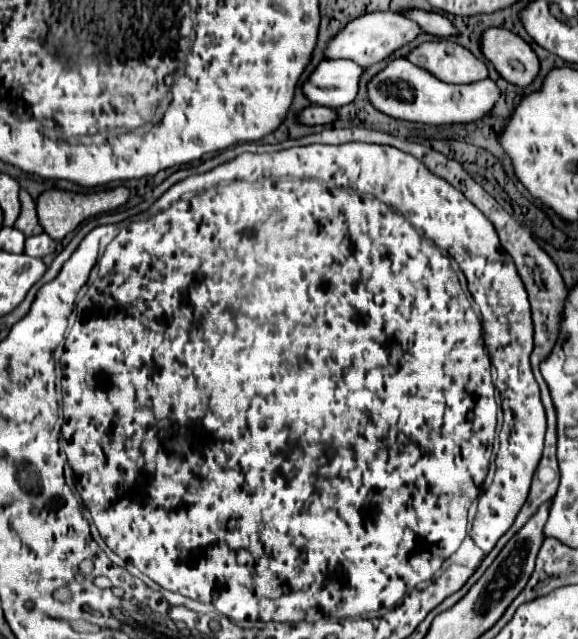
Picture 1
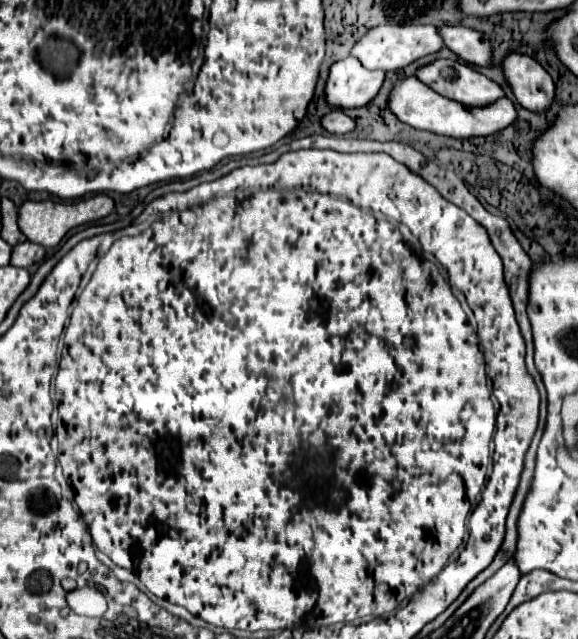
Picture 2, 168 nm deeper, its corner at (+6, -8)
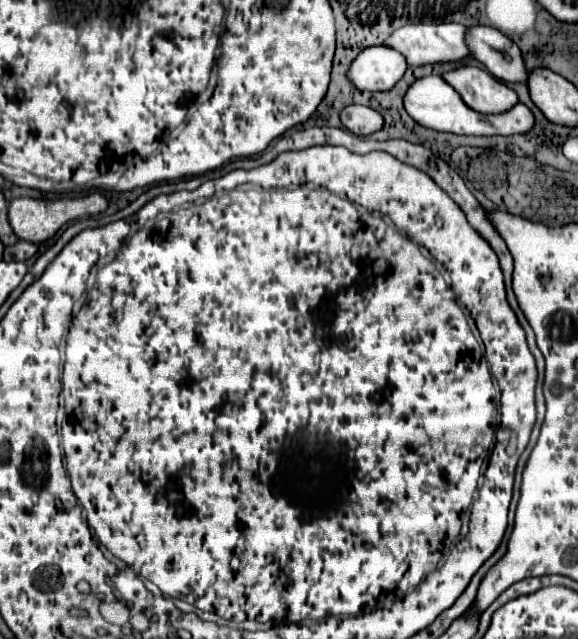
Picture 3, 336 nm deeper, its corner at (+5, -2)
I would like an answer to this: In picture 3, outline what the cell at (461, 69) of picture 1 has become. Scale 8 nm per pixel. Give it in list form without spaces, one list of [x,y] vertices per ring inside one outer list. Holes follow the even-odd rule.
[[[475,66],[457,68],[443,74],[443,78],[459,92],[471,110],[481,114],[503,114],[519,102],[517,94],[505,82],[499,82],[489,72]]]

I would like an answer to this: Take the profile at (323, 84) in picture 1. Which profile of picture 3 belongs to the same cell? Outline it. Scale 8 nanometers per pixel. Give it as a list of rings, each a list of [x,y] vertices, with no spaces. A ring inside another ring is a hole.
[[[389,46],[365,48],[349,68],[349,78],[359,90],[391,90],[405,74],[407,60]]]

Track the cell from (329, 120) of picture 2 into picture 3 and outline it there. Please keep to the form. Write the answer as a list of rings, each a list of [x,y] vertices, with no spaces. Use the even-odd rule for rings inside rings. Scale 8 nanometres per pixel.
[[[347,106],[341,112],[341,122],[357,136],[369,136],[383,128],[383,116],[367,106]]]

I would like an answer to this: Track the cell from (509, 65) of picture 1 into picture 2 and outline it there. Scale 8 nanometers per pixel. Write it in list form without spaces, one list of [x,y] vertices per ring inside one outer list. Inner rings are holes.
[[[510,52],[502,62],[502,72],[516,100],[526,110],[546,110],[554,98],[554,82],[550,74],[530,56]]]

